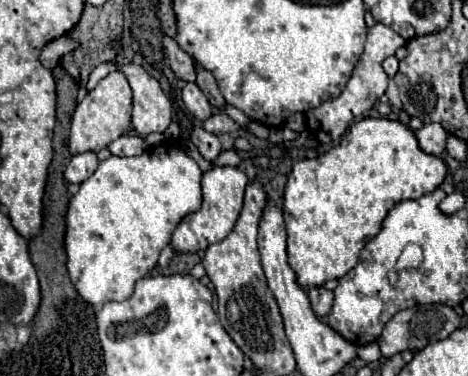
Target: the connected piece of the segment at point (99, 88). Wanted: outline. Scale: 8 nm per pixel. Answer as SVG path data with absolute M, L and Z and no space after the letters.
M110 73L104 77L86 97L78 103L72 115L72 129L68 139L68 149L72 155L86 151L100 151L108 147L112 141L122 137L130 129L132 115L132 91L122 73Z

